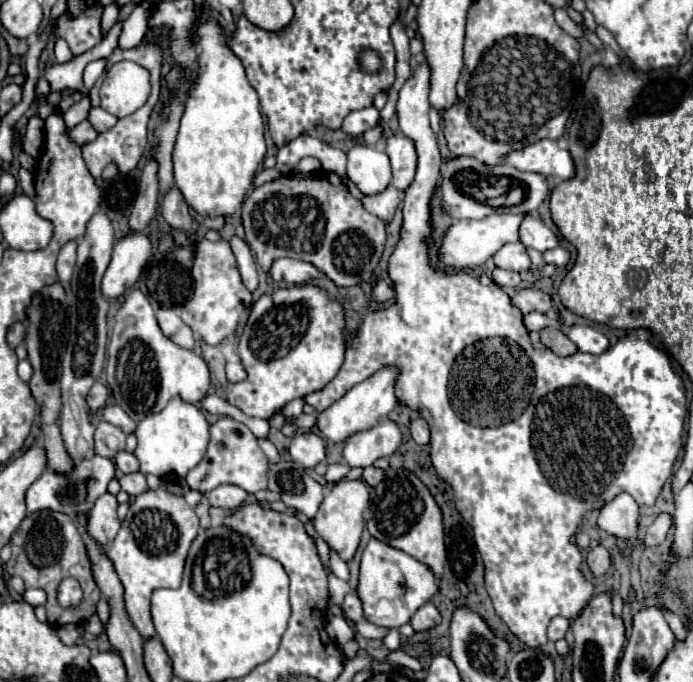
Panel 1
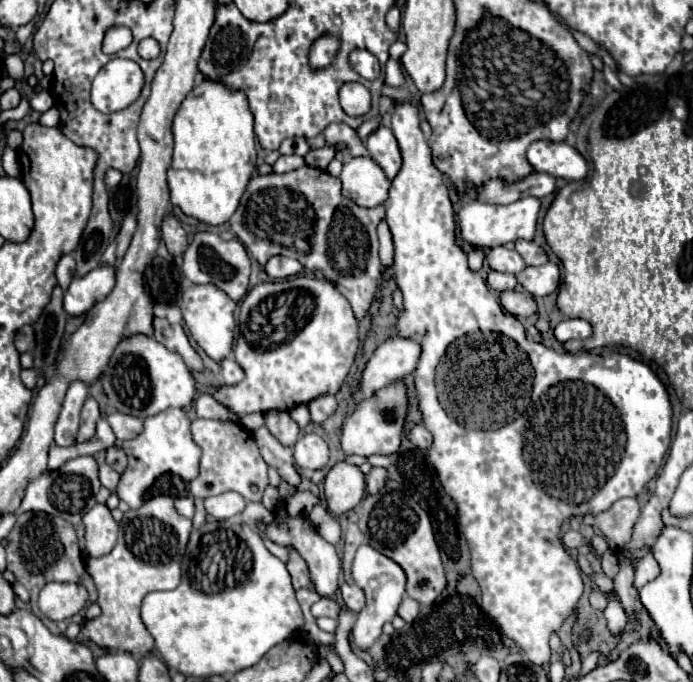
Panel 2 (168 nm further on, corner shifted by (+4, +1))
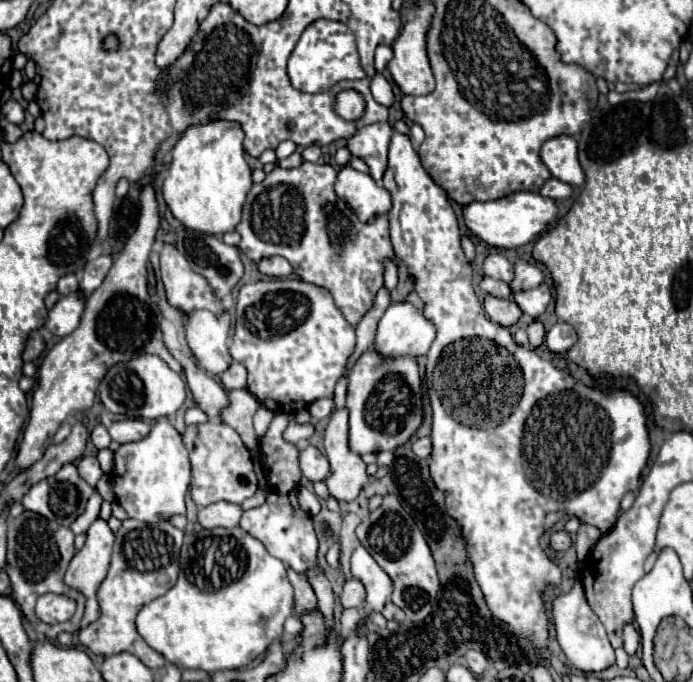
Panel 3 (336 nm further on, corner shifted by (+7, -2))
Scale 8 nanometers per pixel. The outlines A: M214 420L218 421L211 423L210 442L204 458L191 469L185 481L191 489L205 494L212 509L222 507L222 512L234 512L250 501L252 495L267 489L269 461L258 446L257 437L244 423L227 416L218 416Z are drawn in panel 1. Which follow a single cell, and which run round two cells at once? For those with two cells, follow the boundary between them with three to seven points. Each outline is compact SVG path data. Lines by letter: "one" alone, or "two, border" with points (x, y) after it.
A: two, border (204, 493), (219, 484), (232, 483), (241, 486), (250, 496)

